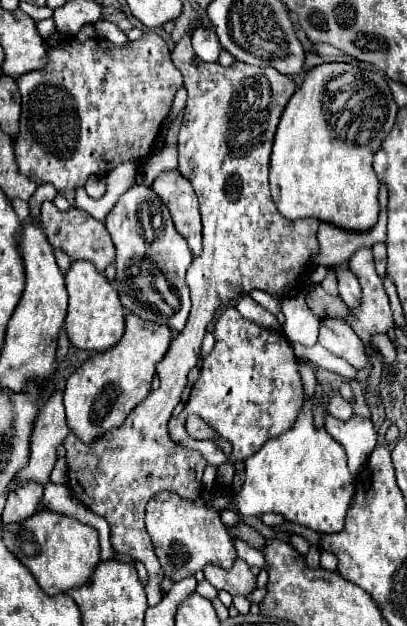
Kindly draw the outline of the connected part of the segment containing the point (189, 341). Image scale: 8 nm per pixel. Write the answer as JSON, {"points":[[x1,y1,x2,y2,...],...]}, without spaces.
{"points":[[198,19,189,25,187,33,181,37,181,41,175,45,171,57,177,69,185,77,185,89,189,93,181,131,179,131,179,173,193,185,193,191,199,199,199,211,203,221,203,251,199,257,193,259,193,263,187,269,187,285,191,289,191,313,187,319,185,329,171,341,163,361,157,365,157,377,161,381,161,387,157,391,151,391,147,399,137,405,135,413,131,413,121,429,109,431,105,437,99,437,93,445,85,445,73,437,73,433,67,435,63,441,67,449,67,467,69,467,69,489,71,493,95,515,101,515,107,519,113,531,113,547,117,553,127,553,141,561,147,567,149,573,149,585,145,587,149,605,157,605,161,601,159,585,163,581,161,565,155,557,151,537,145,529,145,505,147,501,157,495,159,491,175,491,177,495,185,499,199,499,201,497,201,477,207,461,201,457,201,453,187,449,183,445,177,445,167,431,167,423,171,419,173,407,181,399,181,391,187,385,187,373,195,367,199,359,199,349,203,335,207,333,207,325,217,313,215,299,219,297,221,303,227,303,227,299,241,299,249,295,251,289,261,289,271,295,279,295,285,283,293,283,295,289,303,289,303,273,311,267,311,257,317,253,317,219,297,219,289,221,285,219,269,193,269,157,273,147,273,137,281,119,281,113,285,105,289,103,291,95,297,91,297,85,291,77,281,75,277,69,271,67,255,67,247,63,235,63,233,67,223,65,209,65,201,61,191,45,193,31,203,26,203,21]]}

